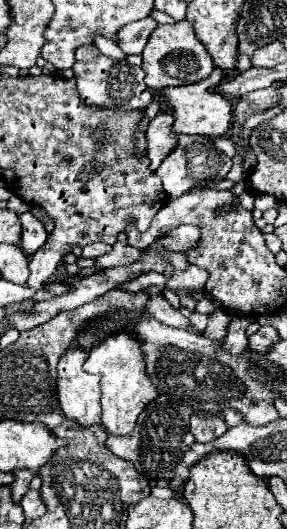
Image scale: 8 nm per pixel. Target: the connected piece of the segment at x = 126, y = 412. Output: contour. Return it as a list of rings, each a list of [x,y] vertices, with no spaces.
[[[114,333],[94,347],[84,363],[84,371],[100,371],[102,375],[102,423],[110,435],[128,435],[136,427],[138,415],[158,397],[156,387],[148,381],[140,343],[130,333]]]

